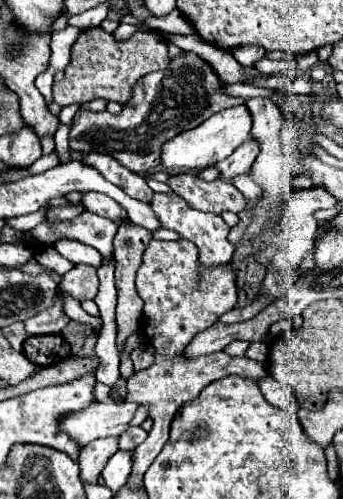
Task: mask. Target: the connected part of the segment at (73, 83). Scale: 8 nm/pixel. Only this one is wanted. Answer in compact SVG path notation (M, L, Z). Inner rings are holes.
M101 26L89 28L79 34L77 42L71 48L71 62L65 68L65 78L53 84L53 102L57 102L59 106L69 106L103 98L109 102L106 110L117 115L131 100L133 88L139 78L165 68L169 68L167 44L155 32L135 32L131 40L117 42Z

